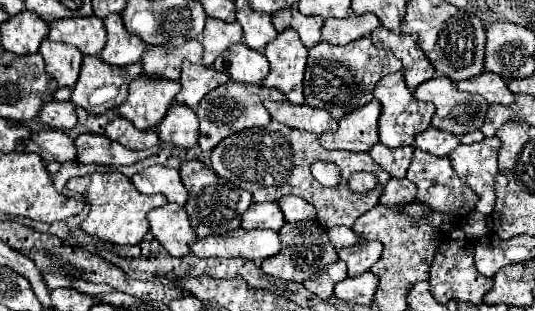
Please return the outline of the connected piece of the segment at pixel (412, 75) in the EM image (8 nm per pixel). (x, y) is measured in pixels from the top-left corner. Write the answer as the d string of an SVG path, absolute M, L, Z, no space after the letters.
M379 26L375 28L375 32L371 32L371 40L377 48L389 48L403 62L403 74L409 90L435 76L435 68L419 48L415 36L397 34Z

